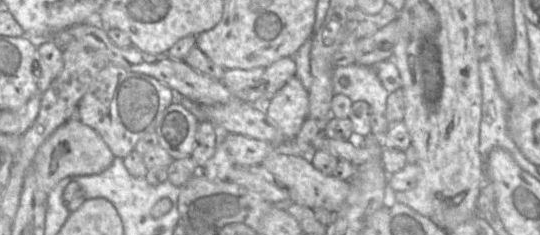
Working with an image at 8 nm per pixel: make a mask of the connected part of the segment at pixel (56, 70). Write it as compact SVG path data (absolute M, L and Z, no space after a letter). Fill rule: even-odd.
M53 40L40 44L38 49L38 69L36 72L36 83L41 95L45 93L52 82L60 74L64 66L63 49Z

